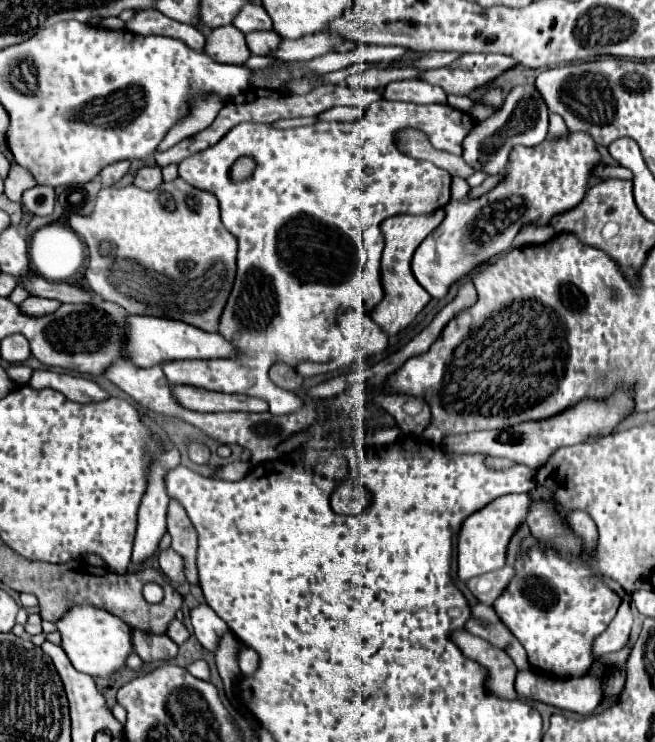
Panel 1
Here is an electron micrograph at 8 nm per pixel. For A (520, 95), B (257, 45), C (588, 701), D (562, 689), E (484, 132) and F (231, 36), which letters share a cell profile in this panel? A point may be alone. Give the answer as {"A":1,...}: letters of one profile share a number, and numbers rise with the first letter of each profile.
{"A":1,"B":2,"C":3,"D":3,"E":1,"F":4}

